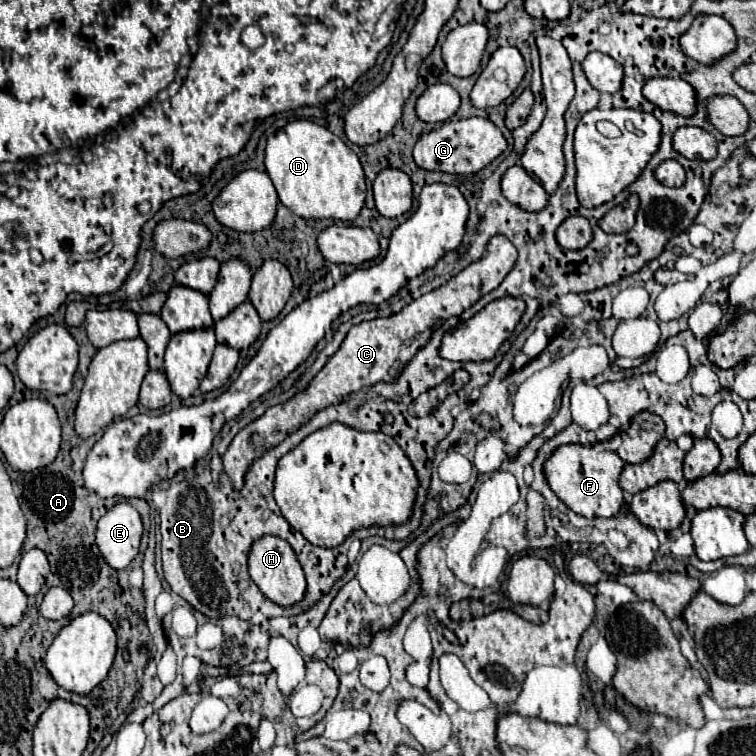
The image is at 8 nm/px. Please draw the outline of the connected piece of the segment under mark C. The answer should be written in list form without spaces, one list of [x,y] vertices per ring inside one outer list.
[[[496,235],[488,241],[484,257],[480,257],[480,261],[472,261],[448,283],[422,295],[420,299],[414,299],[402,311],[390,317],[376,317],[372,321],[362,321],[354,325],[342,341],[340,349],[328,359],[328,363],[318,371],[318,375],[308,383],[304,391],[296,393],[282,405],[270,407],[262,417],[254,419],[244,429],[240,429],[238,435],[232,439],[228,451],[222,457],[222,463],[234,487],[240,489],[244,485],[244,475],[254,459],[262,457],[268,449],[278,445],[290,431],[306,423],[316,411],[340,403],[346,395],[360,391],[368,385],[374,385],[378,381],[394,381],[394,377],[400,375],[400,371],[414,357],[414,353],[426,345],[436,327],[440,327],[448,317],[460,315],[482,295],[490,293],[502,283],[506,273],[514,267],[516,257],[516,247],[504,235]]]

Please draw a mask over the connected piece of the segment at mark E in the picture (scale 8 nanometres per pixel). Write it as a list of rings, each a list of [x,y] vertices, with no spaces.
[[[126,501],[114,503],[98,521],[96,543],[102,557],[114,569],[124,569],[138,555],[142,521],[136,507]]]

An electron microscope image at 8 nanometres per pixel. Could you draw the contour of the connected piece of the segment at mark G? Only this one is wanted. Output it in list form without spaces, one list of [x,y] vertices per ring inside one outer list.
[[[470,117],[460,121],[446,121],[438,129],[422,135],[414,145],[414,161],[428,171],[444,171],[454,175],[476,173],[496,159],[506,149],[506,139],[500,129],[484,117]]]

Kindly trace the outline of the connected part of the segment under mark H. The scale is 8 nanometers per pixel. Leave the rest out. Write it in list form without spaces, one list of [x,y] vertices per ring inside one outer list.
[[[264,535],[260,539],[256,539],[252,543],[250,549],[250,559],[248,559],[248,571],[252,581],[260,587],[260,591],[274,603],[278,605],[294,605],[304,597],[306,591],[306,579],[302,573],[300,563],[296,561],[296,555],[292,553],[292,547],[280,539],[280,537],[272,537],[272,535]]]

